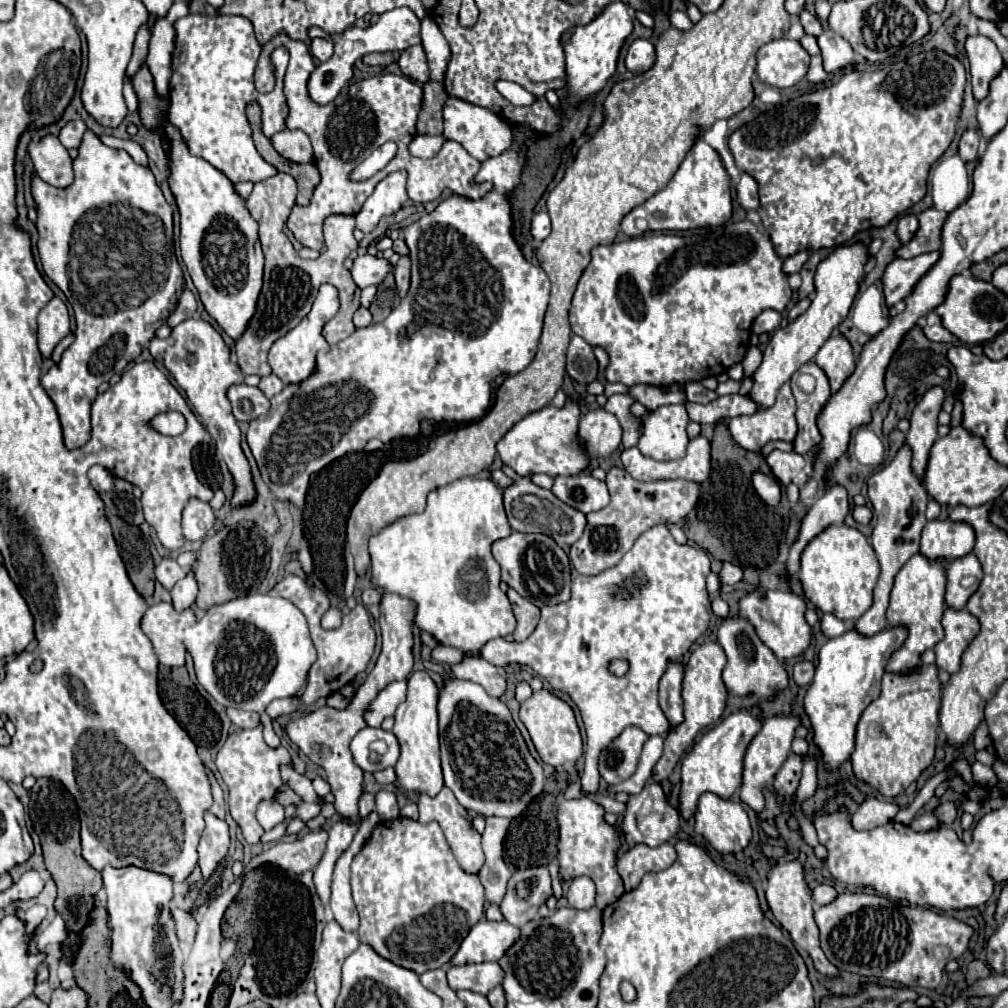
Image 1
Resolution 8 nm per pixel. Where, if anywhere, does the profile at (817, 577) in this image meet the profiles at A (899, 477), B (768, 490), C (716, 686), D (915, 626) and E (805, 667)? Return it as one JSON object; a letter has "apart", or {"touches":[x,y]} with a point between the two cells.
{"A":{"touches":[875,583]},"B":"apart","C":"apart","D":"apart","E":"apart"}

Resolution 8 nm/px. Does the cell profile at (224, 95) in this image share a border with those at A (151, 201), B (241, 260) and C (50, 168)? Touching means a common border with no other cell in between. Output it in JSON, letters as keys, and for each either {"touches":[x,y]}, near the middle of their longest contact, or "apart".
{"A":"apart","B":{"touches":[198,156]},"C":"apart"}

